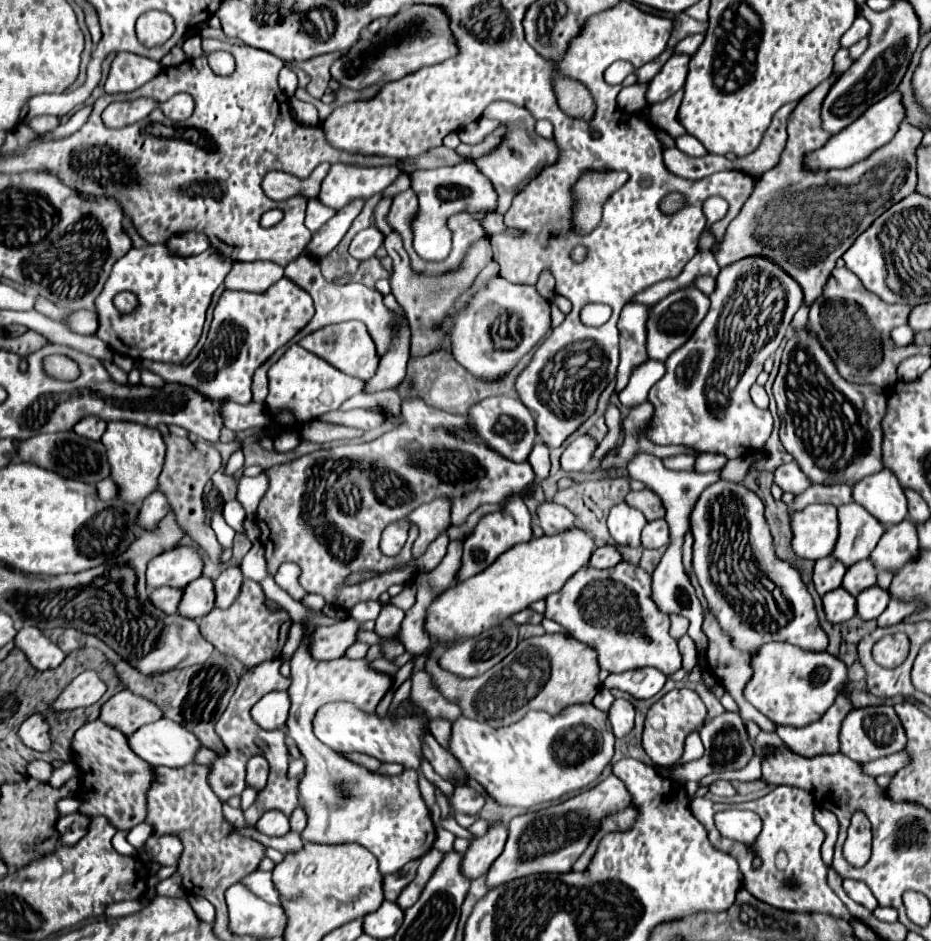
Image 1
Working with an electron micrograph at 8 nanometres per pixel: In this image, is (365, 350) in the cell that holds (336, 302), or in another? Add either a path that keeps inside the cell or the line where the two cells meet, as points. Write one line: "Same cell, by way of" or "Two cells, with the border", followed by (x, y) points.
Two cells, with the border (298, 343), (305, 335), (327, 325), (342, 323), (348, 320), (359, 320), (367, 326), (380, 356)

